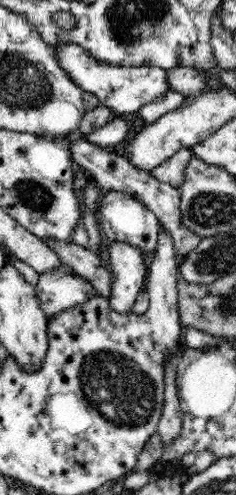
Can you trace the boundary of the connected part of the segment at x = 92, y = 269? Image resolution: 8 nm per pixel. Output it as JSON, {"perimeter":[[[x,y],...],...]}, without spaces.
{"perimeter":[[[55,237],[42,240],[59,256],[64,266],[89,281],[98,295],[108,300],[112,293],[112,274],[102,265],[99,256],[74,241],[63,243]]]}

